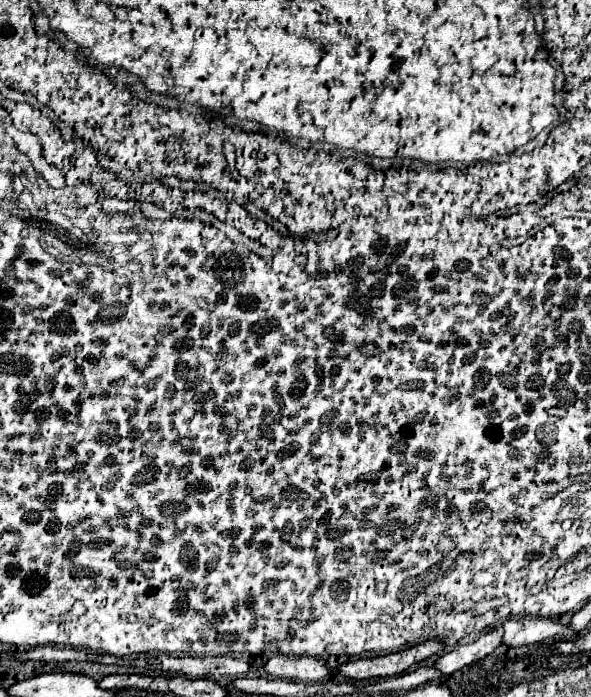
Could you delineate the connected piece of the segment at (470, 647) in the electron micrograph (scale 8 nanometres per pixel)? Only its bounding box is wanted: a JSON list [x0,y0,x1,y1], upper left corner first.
[434,627,502,675]

